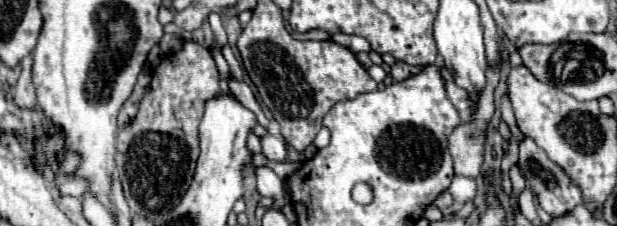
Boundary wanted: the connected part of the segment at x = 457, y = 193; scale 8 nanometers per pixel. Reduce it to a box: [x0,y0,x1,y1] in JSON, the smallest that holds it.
[447,175,479,203]

